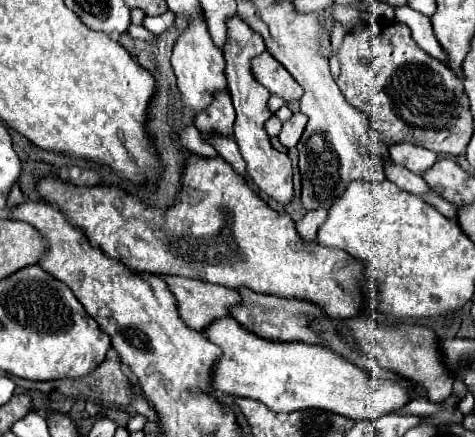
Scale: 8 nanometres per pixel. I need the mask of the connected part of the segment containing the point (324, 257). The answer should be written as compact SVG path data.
M190 154L188 166L182 172L182 190L178 194L178 202L168 210L148 208L136 196L130 196L116 186L76 188L60 178L42 180L38 184L38 192L46 202L56 204L76 228L84 230L90 242L100 246L108 258L120 260L134 272L198 278L226 288L248 288L256 294L308 300L320 306L320 310L324 310L324 314L330 318L352 318L360 314L362 296L358 282L364 280L364 262L356 260L344 250L326 248L314 240L308 242L300 238L294 220L286 212L276 212L264 200L260 200L248 182L220 156L200 158Z

